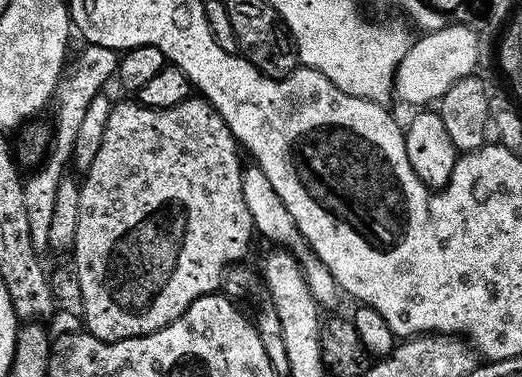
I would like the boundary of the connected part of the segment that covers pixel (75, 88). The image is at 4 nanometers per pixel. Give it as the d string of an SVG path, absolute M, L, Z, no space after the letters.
M87 44L82 47L80 55L74 65L72 64L61 74L61 79L56 84L56 113L54 115L54 125L52 124L49 150L43 163L31 178L24 182L23 201L26 206L26 219L30 226L31 245L34 251L45 254L48 251L51 215L54 214L55 198L57 197L58 185L65 178L65 169L71 164L74 140L78 137L78 132L86 108L94 97L100 95L106 88L105 85L115 78L117 65L119 63L119 52L108 49L105 46L94 46Z

